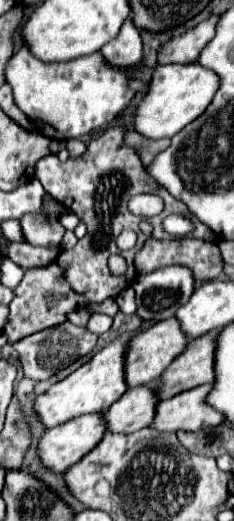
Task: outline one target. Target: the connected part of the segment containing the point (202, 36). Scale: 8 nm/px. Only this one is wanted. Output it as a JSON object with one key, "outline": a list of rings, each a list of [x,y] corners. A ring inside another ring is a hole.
{"outline":[[[211,16],[203,22],[199,22],[195,28],[187,30],[185,34],[171,38],[165,42],[165,46],[159,50],[157,62],[159,64],[189,64],[195,62],[203,50],[203,46],[213,38],[217,16]]]}

